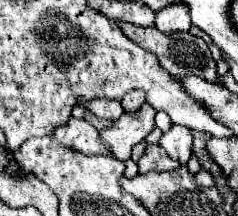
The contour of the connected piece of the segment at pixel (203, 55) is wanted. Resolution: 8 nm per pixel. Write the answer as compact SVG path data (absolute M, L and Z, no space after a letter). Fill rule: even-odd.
M122 21L118 23L118 27L122 29L122 33L124 33L128 39L132 39L134 43L138 43L142 49L156 53L160 65L162 65L172 77L200 75L202 79L216 83L216 79L218 79L216 61L212 59L210 49L208 49L208 45L206 45L202 39L198 39L198 37L194 37L194 35L190 35L190 33L170 33L170 35L164 35L164 33L160 33L156 27L146 27L146 29L144 29L144 27L128 25L128 23L122 23Z

